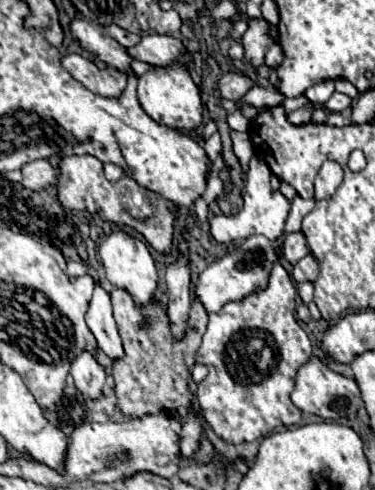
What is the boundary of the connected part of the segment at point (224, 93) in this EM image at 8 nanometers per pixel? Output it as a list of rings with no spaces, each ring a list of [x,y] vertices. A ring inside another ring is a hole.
[[[225,73],[221,79],[219,79],[219,91],[221,91],[221,97],[225,99],[231,99],[231,101],[237,101],[241,95],[245,95],[245,91],[249,87],[253,87],[255,81],[249,77],[249,75],[241,75],[241,73]]]

